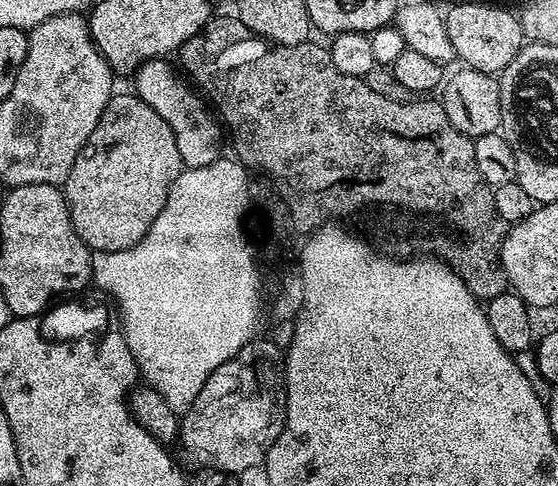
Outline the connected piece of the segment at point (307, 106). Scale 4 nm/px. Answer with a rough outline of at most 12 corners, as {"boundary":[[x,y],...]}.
{"boundary":[[211,18],[177,59],[297,223],[508,290],[475,140],[315,41]]}

